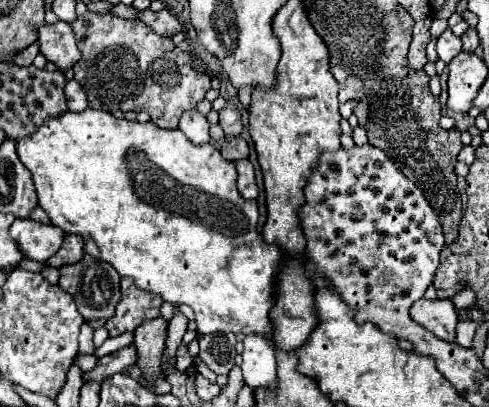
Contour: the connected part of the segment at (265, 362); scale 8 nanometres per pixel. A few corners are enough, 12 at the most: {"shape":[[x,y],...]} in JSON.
{"shape":[[245,336],[243,378],[253,390],[277,388],[275,348]]}

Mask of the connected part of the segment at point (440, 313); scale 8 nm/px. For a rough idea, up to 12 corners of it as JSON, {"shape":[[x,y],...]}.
{"shape":[[417,300],[411,318],[439,340],[455,342],[451,300]]}

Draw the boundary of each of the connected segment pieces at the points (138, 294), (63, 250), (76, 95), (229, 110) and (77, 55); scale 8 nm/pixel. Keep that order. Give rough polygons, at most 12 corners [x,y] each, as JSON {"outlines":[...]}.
{"outlines":[[[121,278],[123,298],[105,328],[110,337],[159,318],[163,300]],[[67,234],[63,246],[47,260],[61,268],[83,258],[83,238]],[[77,80],[65,86],[71,112],[89,108],[87,96]],[[233,102],[219,112],[225,134],[241,134],[241,114]],[[67,22],[41,26],[41,54],[61,72],[81,60]]]}

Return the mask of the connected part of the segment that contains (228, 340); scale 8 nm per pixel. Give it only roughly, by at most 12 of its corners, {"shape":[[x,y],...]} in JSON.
{"shape":[[235,334],[199,338],[199,358],[215,372],[235,366]]}

